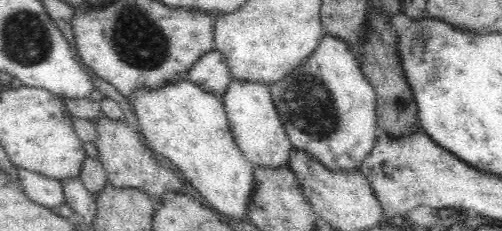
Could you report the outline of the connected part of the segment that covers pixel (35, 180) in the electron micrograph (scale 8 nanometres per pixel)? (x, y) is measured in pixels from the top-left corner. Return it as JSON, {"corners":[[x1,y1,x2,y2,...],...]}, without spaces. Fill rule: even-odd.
{"corners":[[18,168,18,177,16,179,20,179,20,185,22,185,24,193,32,201,36,201,44,207,58,209,65,203,64,189,60,180,49,179,44,175,20,168]]}

